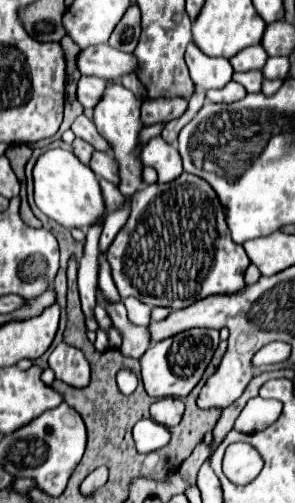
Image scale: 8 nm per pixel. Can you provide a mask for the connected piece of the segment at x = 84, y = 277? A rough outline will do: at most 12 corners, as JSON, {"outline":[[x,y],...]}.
{"outline":[[102,223],[86,233],[78,269],[86,327],[98,331],[92,315],[98,285],[98,239]]}

